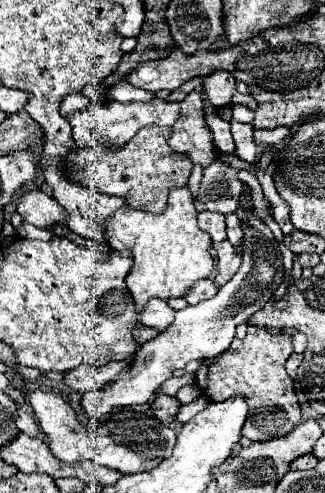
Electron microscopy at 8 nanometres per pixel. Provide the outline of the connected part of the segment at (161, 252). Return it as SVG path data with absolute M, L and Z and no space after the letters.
M188 186L170 190L168 206L162 214L150 214L136 210L132 206L118 208L106 222L104 232L112 250L130 250L134 264L126 276L126 286L134 296L138 310L154 296L168 300L182 296L196 280L208 278L214 268L214 258L210 256L210 234L202 232L196 222L194 196Z

